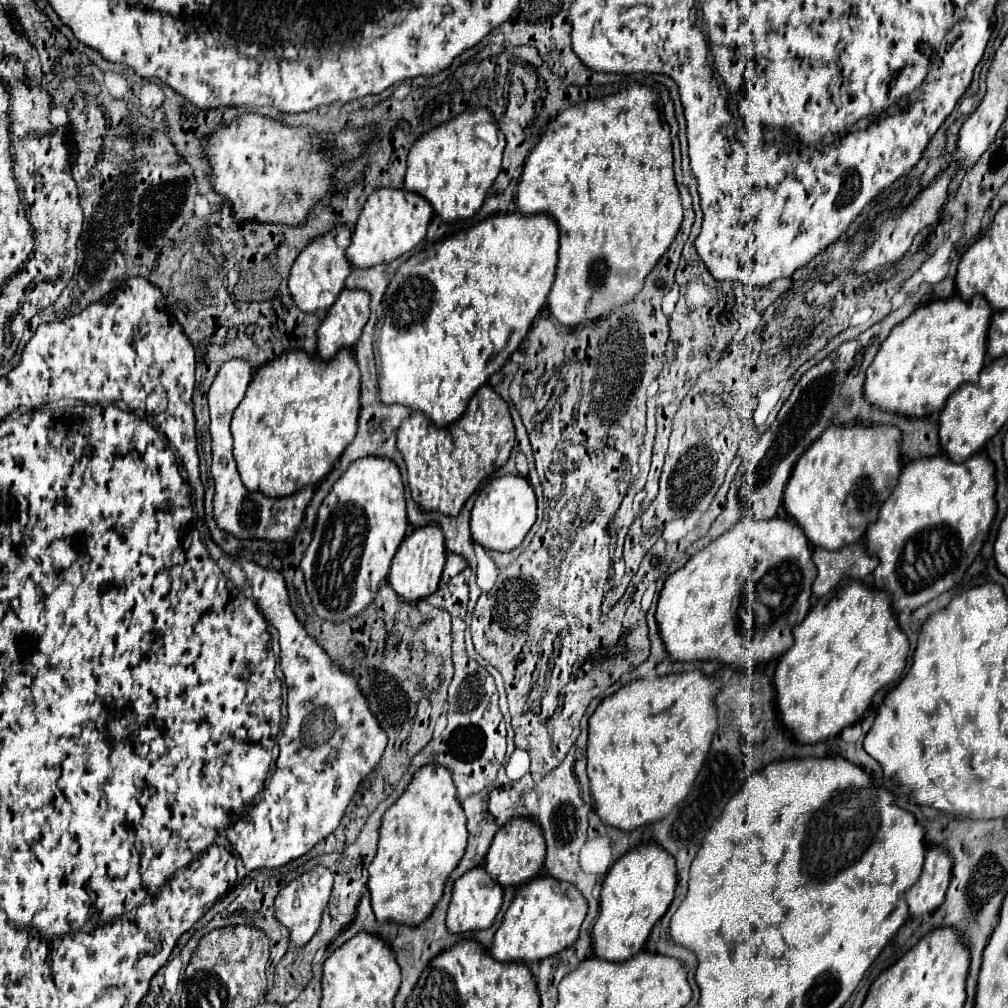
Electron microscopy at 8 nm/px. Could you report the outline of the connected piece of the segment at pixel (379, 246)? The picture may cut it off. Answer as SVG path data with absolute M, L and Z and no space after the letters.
M378 189L374 191L358 221L356 229L352 233L352 243L346 249L346 257L354 267L370 267L380 265L386 261L394 261L400 255L414 249L424 237L426 229L432 221L434 211L430 209L430 203L420 197L418 193L410 193L406 189Z

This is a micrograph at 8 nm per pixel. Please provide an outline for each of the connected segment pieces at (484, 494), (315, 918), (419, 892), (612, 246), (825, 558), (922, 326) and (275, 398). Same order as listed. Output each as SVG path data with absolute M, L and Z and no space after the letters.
M516 475L496 477L476 497L470 519L472 539L484 549L508 553L524 541L534 521L536 521L536 495L530 481L526 477L516 477Z
M316 865L314 869L302 873L300 877L296 877L278 891L274 899L274 917L282 927L290 931L292 947L304 947L314 937L322 919L322 911L330 899L330 891L332 891L332 873L324 865Z
M424 765L382 817L378 853L368 867L368 891L376 919L420 925L440 901L444 883L458 867L466 843L466 817L456 799L452 773L442 765Z
M634 87L628 89L626 93L618 93L614 97L608 97L604 103L602 99L592 99L592 101L582 101L572 105L570 109L562 111L556 119L552 119L540 139L540 143L534 147L530 157L526 159L520 183L518 183L518 195L516 195L516 207L522 215L550 215L558 227L560 227L560 259L558 259L558 269L556 269L556 281L550 289L548 295L548 311L552 317L566 327L578 327L586 323L594 323L602 315L610 313L616 307L626 305L628 301L634 299L634 295L640 293L646 275L654 269L654 265L660 261L660 257L668 251L672 245L680 223L682 223L682 197L676 187L674 179L674 169L672 169L672 141L670 141L670 127L668 123L660 119L660 109L658 109L658 93L648 89L648 87Z
M864 543L846 545L838 551L828 551L828 549L818 547L812 553L812 561L816 565L816 579L812 583L812 595L816 597L830 593L840 583L842 577L864 579L878 565L878 557L870 555Z
M974 295L970 301L938 299L914 309L880 345L866 371L864 399L880 411L904 417L928 417L942 411L950 393L964 383L978 381L990 315L992 309L982 295Z
M300 349L288 351L256 371L248 385L246 397L236 407L232 417L234 459L242 483L250 491L260 491L268 497L288 497L302 487L316 487L332 471L344 449L356 437L360 411L360 369L354 365L350 349L342 349L334 359L322 361L316 355L306 355Z

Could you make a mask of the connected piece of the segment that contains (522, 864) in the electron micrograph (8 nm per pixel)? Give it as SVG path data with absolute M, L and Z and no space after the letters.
M512 819L496 833L496 837L490 845L490 851L486 855L484 869L500 885L518 887L518 885L528 883L532 877L536 877L540 873L540 869L544 865L544 857L546 857L546 845L544 845L544 837L542 837L542 829L530 819Z

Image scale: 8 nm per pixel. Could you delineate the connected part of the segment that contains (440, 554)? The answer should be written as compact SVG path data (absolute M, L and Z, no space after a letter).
M438 525L420 527L412 535L408 535L402 541L400 549L396 551L396 555L392 559L388 583L402 601L410 601L410 603L422 601L424 597L432 595L438 589L444 561L446 561L446 547L444 547L444 535L442 535L440 527Z

